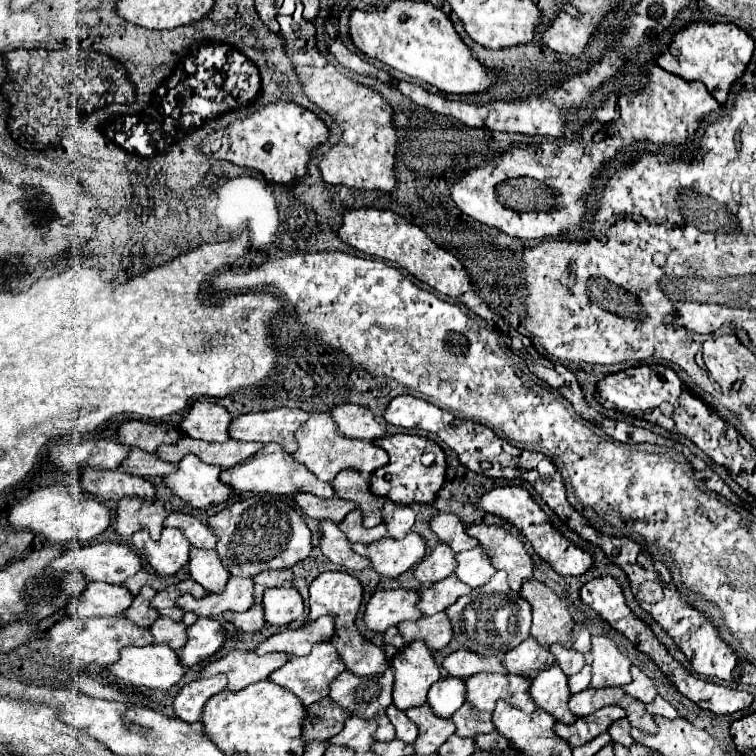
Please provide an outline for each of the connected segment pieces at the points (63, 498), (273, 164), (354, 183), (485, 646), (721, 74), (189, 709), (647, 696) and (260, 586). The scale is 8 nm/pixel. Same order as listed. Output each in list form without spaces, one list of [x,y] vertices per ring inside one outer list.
[[[52,485],[46,489],[38,489],[18,501],[10,515],[8,523],[14,529],[28,529],[32,533],[44,535],[52,543],[68,543],[68,541],[90,541],[92,537],[106,531],[110,525],[110,511],[104,503],[96,499],[88,499],[84,493],[72,493],[64,485]]]
[[[276,101],[260,107],[250,117],[236,119],[224,129],[216,129],[206,135],[198,147],[208,159],[222,159],[234,165],[244,165],[250,169],[260,169],[268,181],[290,183],[298,181],[306,173],[306,163],[310,159],[310,151],[318,147],[328,137],[328,127],[308,109],[288,103]]]
[[[296,5],[296,13],[292,17],[276,15],[280,23],[280,39],[288,53],[288,59],[294,63],[300,87],[304,95],[320,107],[326,115],[330,115],[342,129],[340,141],[330,147],[320,161],[320,173],[326,183],[346,185],[354,189],[380,189],[392,191],[396,189],[394,175],[394,155],[396,155],[396,131],[392,127],[392,109],[390,105],[370,87],[354,83],[336,71],[334,65],[324,65],[324,57],[316,49],[314,41],[314,25],[304,21],[302,5]]]
[[[504,571],[494,573],[486,585],[460,597],[446,613],[454,629],[454,639],[480,655],[502,657],[508,649],[514,649],[530,635],[532,609],[528,601],[524,601],[518,593],[512,593]]]
[[[694,21],[694,23],[688,23],[684,29],[680,29],[672,37],[670,45],[662,53],[654,55],[654,61],[658,67],[662,67],[670,73],[678,73],[686,81],[704,83],[706,89],[710,91],[710,95],[718,103],[724,103],[732,83],[742,77],[742,73],[752,57],[752,51],[754,51],[754,41],[740,27],[736,27],[732,23],[708,25],[704,21]]]
[[[214,675],[210,679],[196,679],[180,689],[180,693],[174,699],[174,711],[180,719],[194,723],[200,721],[202,717],[202,707],[204,703],[226,689],[226,677],[224,675]]]
[[[632,667],[632,683],[622,687],[628,695],[642,703],[650,703],[656,697],[656,687],[648,675],[644,675],[638,667]]]
[[[282,569],[282,571],[264,571],[256,577],[252,577],[254,581],[254,601],[260,603],[262,601],[262,593],[268,587],[284,587],[292,583],[292,569]]]

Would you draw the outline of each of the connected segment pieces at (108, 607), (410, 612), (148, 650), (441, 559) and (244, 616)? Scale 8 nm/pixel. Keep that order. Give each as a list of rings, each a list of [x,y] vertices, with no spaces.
[[[90,583],[82,595],[78,595],[66,611],[72,617],[88,619],[88,617],[110,617],[122,615],[132,603],[132,595],[122,585],[108,583]]]
[[[406,589],[376,591],[366,603],[364,625],[374,633],[384,633],[388,627],[398,625],[400,621],[416,621],[422,617],[416,607],[418,593]]]
[[[148,645],[124,647],[120,659],[110,665],[108,671],[126,685],[144,685],[148,689],[166,691],[184,677],[186,667],[180,663],[176,651],[166,645]]]
[[[438,543],[430,555],[426,555],[414,569],[414,577],[420,583],[436,583],[448,575],[454,573],[456,567],[456,559],[452,549],[448,549],[448,545]]]
[[[252,605],[244,613],[234,613],[234,625],[244,631],[244,633],[256,633],[260,631],[266,621],[264,621],[264,609],[260,605]]]

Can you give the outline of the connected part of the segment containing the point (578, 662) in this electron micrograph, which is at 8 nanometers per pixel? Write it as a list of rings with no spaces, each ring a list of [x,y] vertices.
[[[550,645],[548,649],[554,655],[554,659],[560,665],[560,669],[568,677],[574,675],[574,673],[578,673],[584,667],[584,655],[582,653],[576,653],[574,649],[564,649],[562,645]]]

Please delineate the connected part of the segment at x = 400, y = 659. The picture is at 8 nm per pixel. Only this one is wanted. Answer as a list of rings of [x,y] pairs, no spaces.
[[[412,641],[390,661],[394,671],[392,699],[400,711],[426,703],[426,693],[440,679],[438,665],[424,641]]]

